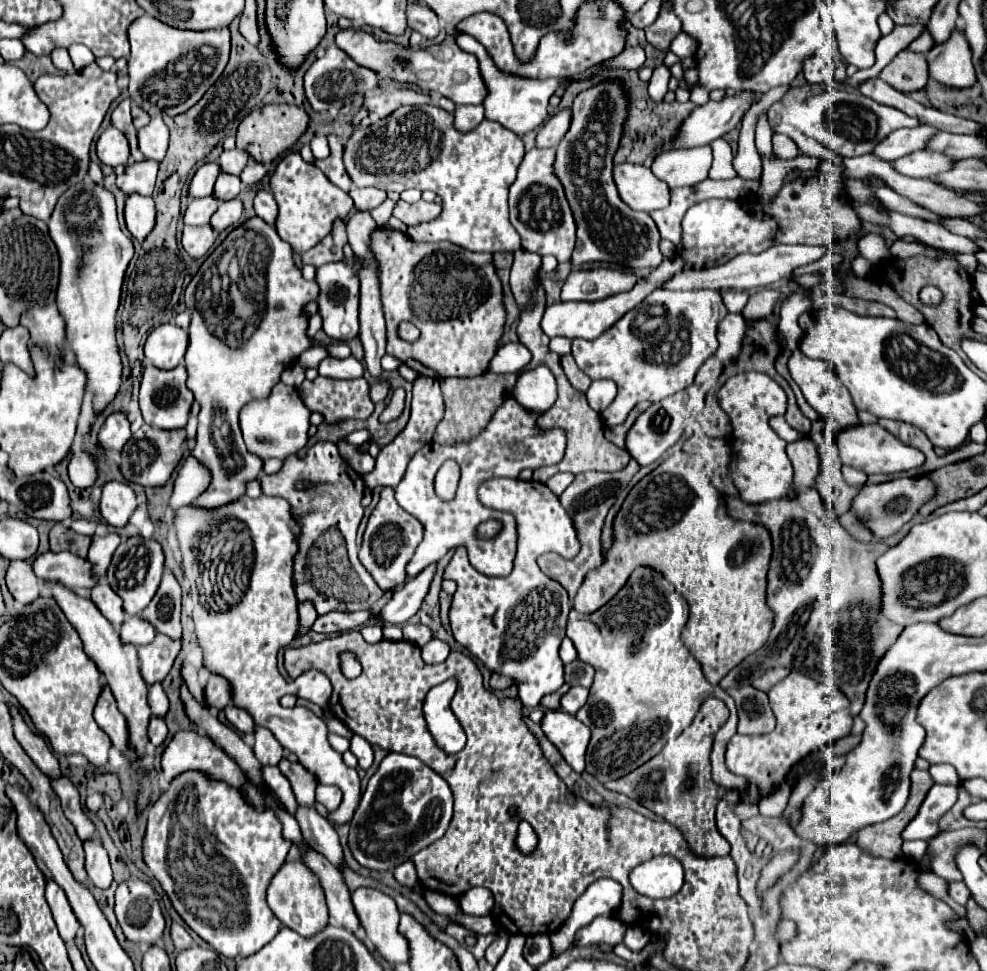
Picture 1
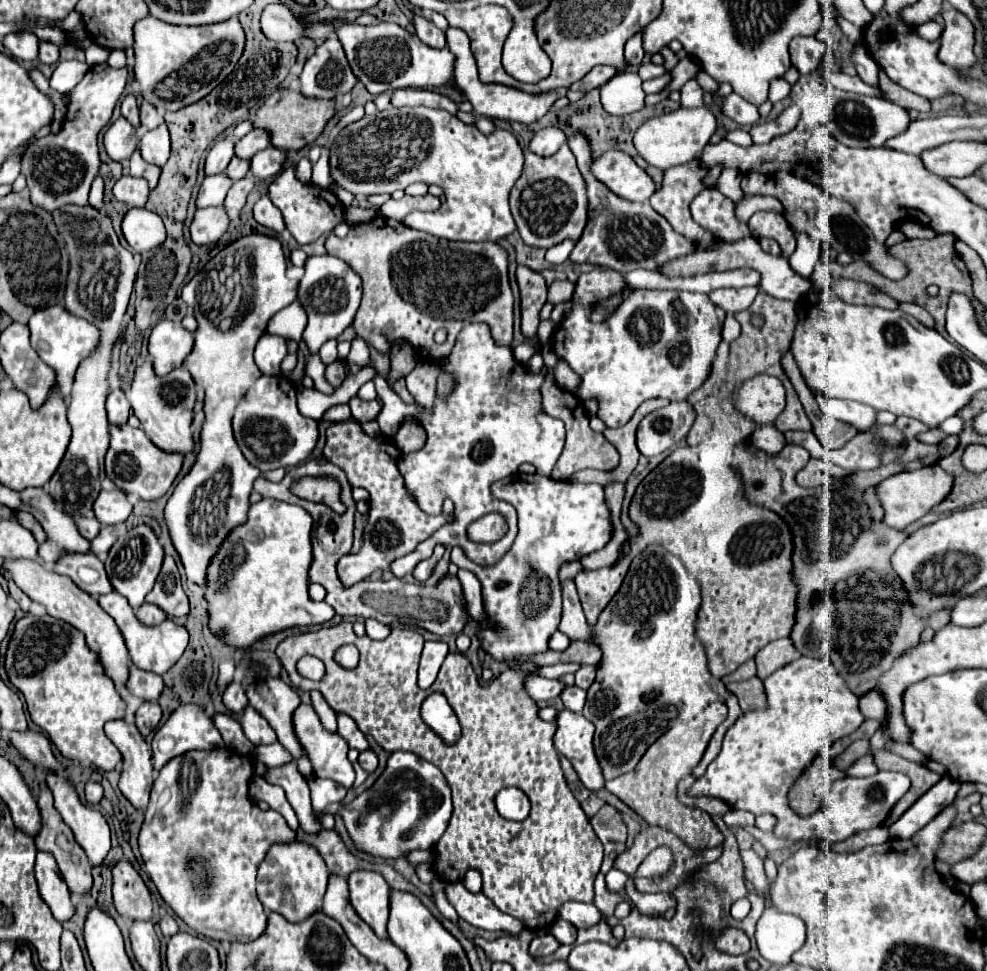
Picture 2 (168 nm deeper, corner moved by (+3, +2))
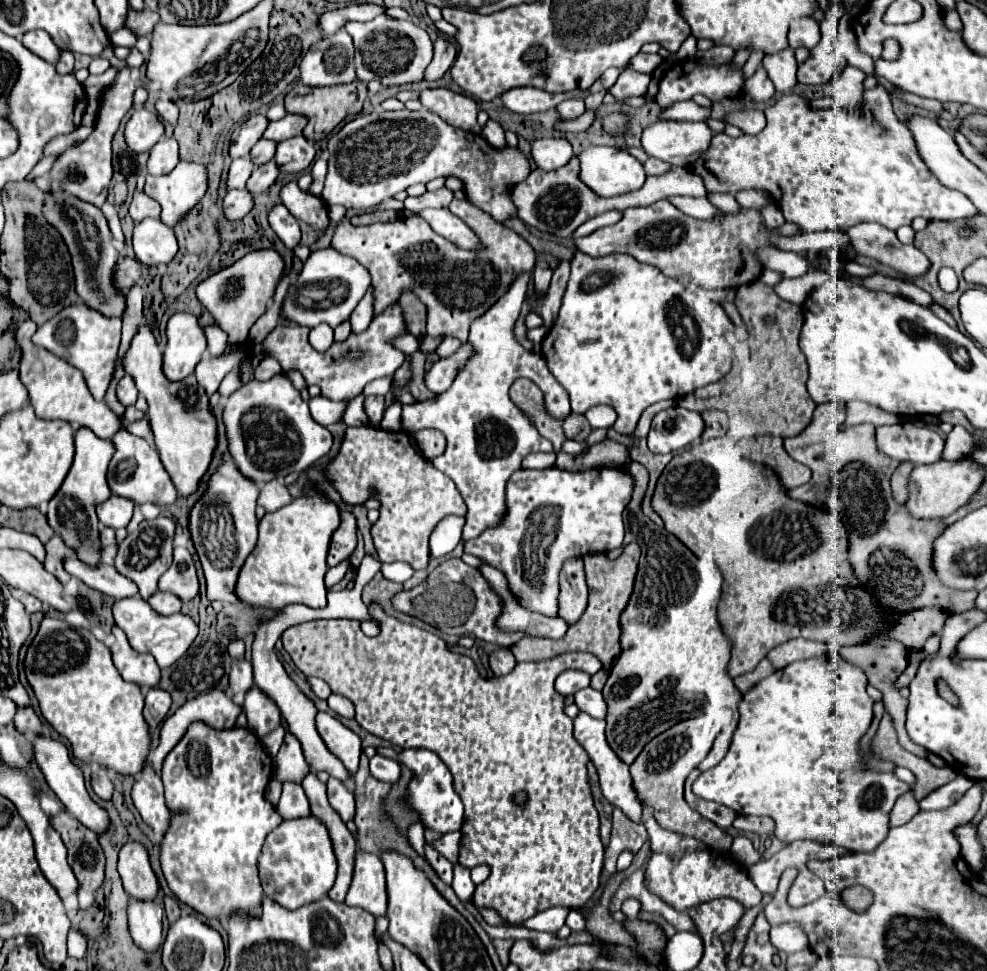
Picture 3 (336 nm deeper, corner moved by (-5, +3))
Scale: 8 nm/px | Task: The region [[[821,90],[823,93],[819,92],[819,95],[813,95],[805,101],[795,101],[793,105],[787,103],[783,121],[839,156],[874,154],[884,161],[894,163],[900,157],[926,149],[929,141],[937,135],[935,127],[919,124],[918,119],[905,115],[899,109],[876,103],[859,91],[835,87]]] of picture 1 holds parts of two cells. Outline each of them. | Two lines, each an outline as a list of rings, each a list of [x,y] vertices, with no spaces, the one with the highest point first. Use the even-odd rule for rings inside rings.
[[[826,88],[827,91],[821,89],[823,93],[819,92],[819,95],[813,95],[805,101],[795,101],[793,105],[785,105],[785,115],[783,115],[783,121],[793,125],[795,129],[799,129],[801,133],[805,133],[807,137],[811,137],[812,141],[820,143],[833,153],[842,157],[856,157],[866,154],[873,154],[873,151],[877,144],[883,141],[889,136],[892,131],[896,131],[901,128],[914,128],[918,127],[919,120],[905,115],[899,109],[894,109],[888,105],[876,103],[874,99],[869,99],[864,95],[861,95],[859,91],[847,91],[847,89],[841,88]]]
[[[920,124],[914,128],[897,129],[877,144],[873,154],[884,161],[894,163],[900,157],[926,149],[937,132],[935,127],[926,124]]]

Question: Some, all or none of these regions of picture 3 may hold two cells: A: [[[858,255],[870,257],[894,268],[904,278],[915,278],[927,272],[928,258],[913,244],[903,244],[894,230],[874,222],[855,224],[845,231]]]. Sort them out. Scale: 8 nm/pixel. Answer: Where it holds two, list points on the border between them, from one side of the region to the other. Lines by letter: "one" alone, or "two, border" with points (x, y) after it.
A: one

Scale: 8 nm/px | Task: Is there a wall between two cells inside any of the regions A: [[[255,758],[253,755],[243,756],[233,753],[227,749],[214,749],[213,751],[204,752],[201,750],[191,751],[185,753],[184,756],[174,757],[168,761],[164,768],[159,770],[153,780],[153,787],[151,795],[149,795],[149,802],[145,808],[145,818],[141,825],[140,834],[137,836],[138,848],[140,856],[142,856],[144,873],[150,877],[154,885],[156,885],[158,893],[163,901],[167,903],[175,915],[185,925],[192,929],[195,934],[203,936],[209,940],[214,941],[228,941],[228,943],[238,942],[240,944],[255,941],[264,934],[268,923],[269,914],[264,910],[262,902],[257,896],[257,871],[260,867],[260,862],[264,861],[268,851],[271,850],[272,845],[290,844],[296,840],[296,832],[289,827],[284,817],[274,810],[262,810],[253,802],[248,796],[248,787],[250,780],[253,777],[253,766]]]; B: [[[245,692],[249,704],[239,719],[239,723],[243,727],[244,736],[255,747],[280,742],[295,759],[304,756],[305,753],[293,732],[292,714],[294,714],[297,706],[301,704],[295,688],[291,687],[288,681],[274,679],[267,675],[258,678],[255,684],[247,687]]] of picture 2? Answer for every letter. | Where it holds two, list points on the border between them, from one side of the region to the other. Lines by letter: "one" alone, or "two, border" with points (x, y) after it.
A: one
B: two, border (249, 703), (274, 731), (277, 741)

